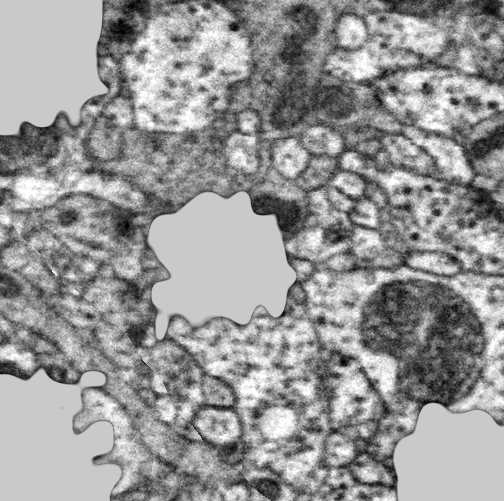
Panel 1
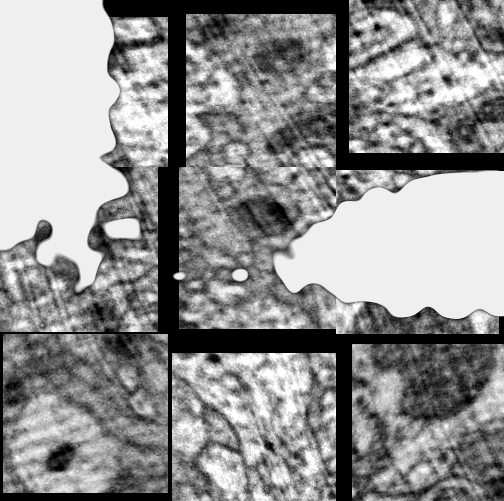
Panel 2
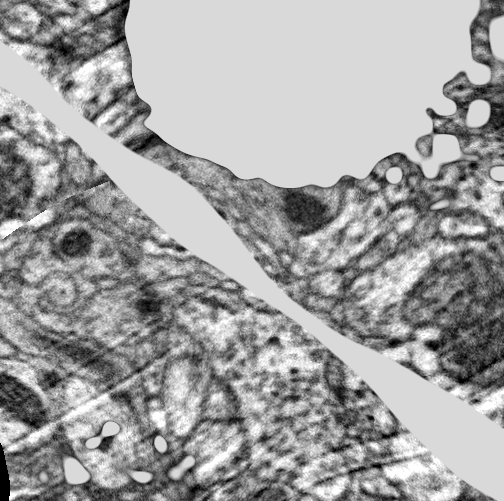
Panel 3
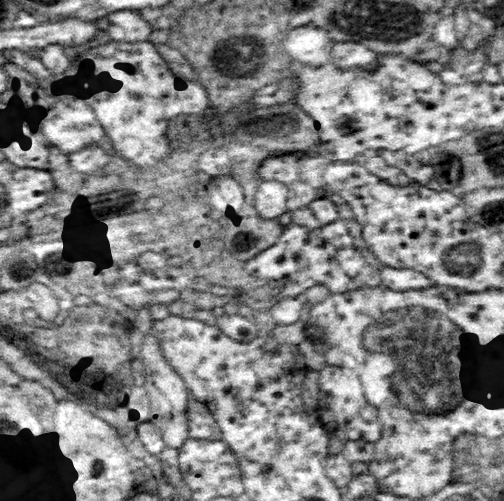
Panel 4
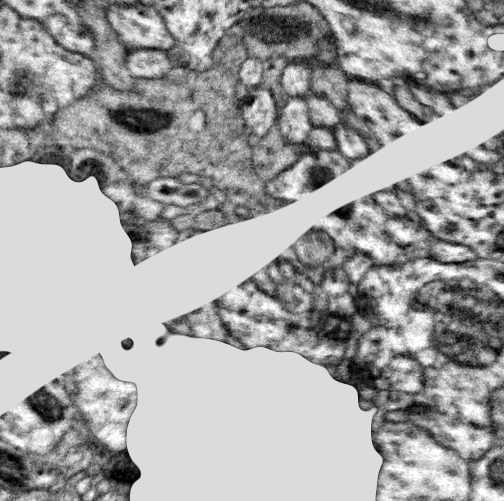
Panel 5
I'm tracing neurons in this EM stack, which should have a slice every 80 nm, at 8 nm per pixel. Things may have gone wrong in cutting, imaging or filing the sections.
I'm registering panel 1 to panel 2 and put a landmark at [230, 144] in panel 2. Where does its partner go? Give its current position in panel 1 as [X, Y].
[239, 111]

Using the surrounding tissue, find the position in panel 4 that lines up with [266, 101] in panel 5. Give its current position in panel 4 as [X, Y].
[234, 189]

